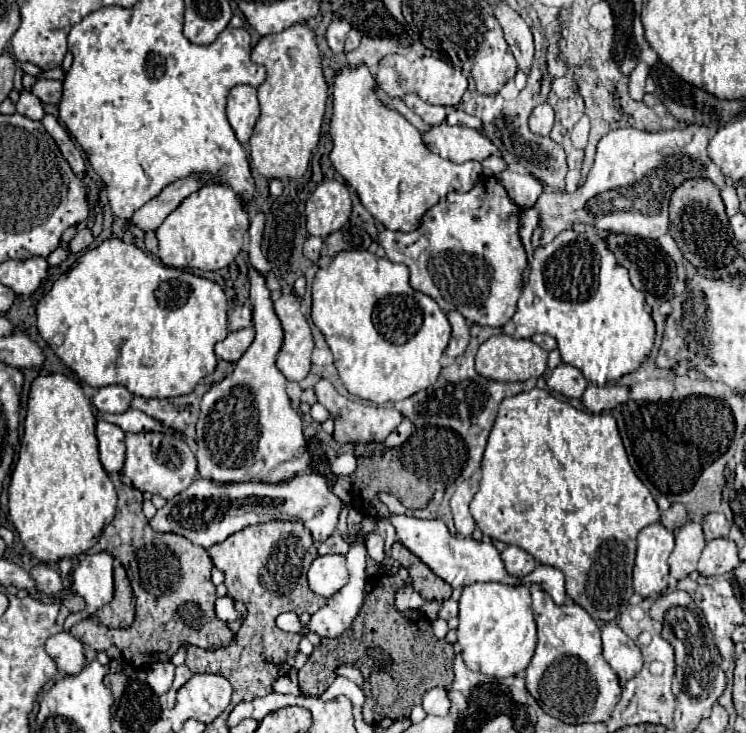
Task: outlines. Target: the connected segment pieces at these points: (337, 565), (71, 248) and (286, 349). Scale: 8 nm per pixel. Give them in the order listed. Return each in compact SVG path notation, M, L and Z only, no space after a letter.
M338 554L318 556L310 570L308 570L308 584L310 590L318 596L330 598L334 592L338 592L348 582L348 570L346 570L346 558Z
M82 228L82 230L78 230L76 232L76 236L68 242L68 246L66 246L66 250L70 252L70 254L76 254L76 252L82 252L82 250L86 250L90 244L92 244L92 232L90 232L90 228Z
M282 294L274 302L274 312L280 318L284 330L284 342L278 352L276 366L286 376L286 380L300 382L310 372L310 356L314 348L310 326L300 312L296 296Z

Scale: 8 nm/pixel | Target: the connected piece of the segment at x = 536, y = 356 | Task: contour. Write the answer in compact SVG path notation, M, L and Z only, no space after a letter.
M496 334L478 348L476 370L484 378L500 382L526 382L532 378L540 378L546 372L546 356L548 352L536 346L532 340L516 340L506 334Z

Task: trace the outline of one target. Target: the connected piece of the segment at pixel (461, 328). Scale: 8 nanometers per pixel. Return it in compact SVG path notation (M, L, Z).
M450 312L448 314L448 320L452 324L452 340L450 340L448 348L446 348L446 354L450 358L458 358L468 348L468 342L470 342L470 326L468 326L468 322L458 312Z

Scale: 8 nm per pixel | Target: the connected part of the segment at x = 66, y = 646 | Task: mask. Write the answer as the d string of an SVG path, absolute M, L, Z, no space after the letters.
M70 632L50 636L46 642L46 652L56 662L60 674L76 674L78 670L82 670L86 662L82 642L74 638Z

